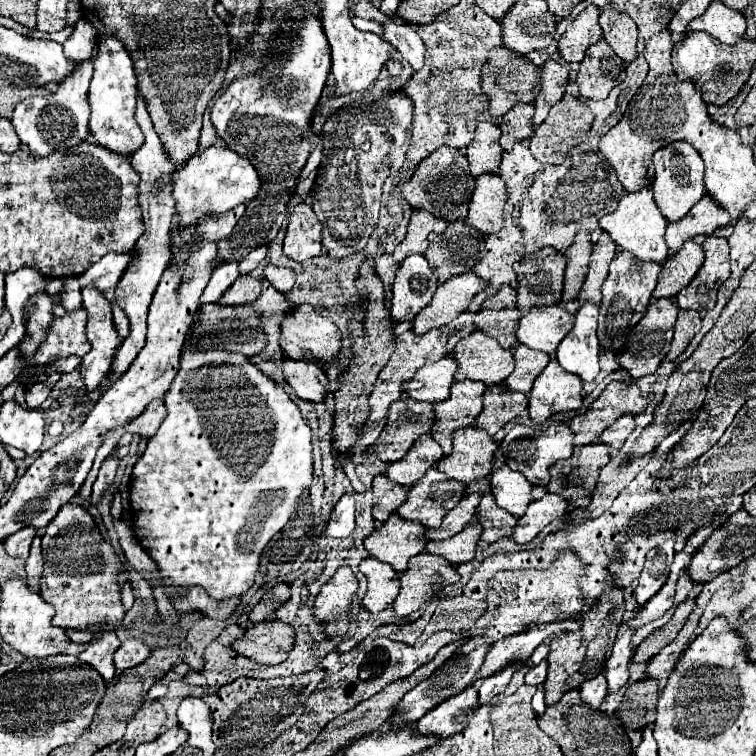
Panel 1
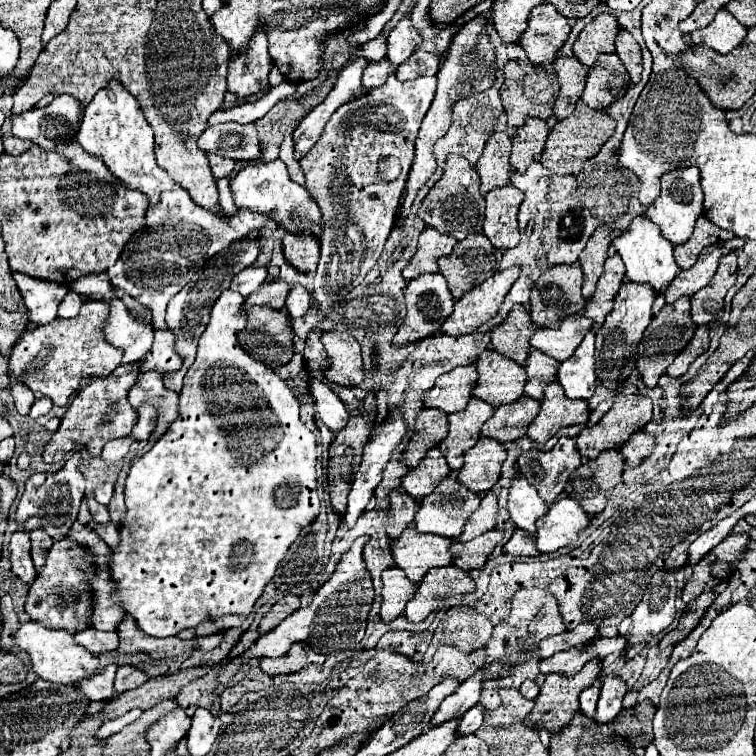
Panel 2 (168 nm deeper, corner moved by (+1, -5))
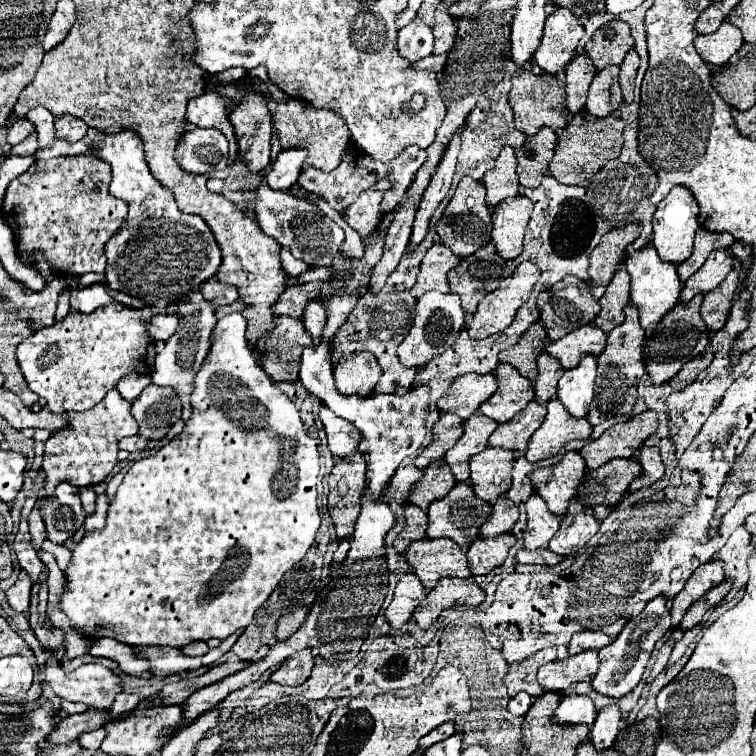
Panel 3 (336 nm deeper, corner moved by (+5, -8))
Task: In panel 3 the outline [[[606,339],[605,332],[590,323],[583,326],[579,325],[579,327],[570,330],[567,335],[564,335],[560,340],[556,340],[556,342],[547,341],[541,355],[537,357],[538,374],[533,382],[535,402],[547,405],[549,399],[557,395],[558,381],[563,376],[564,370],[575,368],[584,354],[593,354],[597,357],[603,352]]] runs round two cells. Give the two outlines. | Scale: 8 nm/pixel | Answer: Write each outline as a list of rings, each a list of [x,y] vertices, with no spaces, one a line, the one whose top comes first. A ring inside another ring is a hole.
[[[593,323],[570,330],[556,342],[547,341],[543,351],[556,358],[564,370],[575,368],[584,354],[598,356],[606,346],[607,336]]]
[[[542,351],[537,357],[537,369],[534,383],[534,400],[542,405],[547,405],[550,398],[557,395],[558,381],[563,376],[564,368],[556,358]]]

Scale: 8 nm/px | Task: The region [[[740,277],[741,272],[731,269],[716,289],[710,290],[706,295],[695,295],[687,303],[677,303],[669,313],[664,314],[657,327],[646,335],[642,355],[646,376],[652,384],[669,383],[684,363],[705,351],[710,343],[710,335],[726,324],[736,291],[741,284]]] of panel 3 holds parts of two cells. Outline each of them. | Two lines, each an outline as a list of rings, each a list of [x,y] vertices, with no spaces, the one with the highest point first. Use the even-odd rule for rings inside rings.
[[[731,269],[716,289],[710,290],[709,293],[704,295],[700,315],[711,334],[726,324],[736,291],[741,284],[740,277],[741,272]]]
[[[704,294],[695,295],[687,303],[677,303],[676,306],[664,314],[657,327],[648,333],[645,346],[642,346],[643,361],[648,380],[654,385],[669,383],[680,368],[692,360],[696,355],[705,351],[710,343],[710,331],[700,315],[700,307]]]

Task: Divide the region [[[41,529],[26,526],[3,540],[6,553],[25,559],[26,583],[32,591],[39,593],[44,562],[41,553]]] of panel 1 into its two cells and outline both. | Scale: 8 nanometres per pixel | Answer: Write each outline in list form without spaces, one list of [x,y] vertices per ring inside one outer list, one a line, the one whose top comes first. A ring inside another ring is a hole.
[[[26,526],[24,529],[17,530],[16,533],[7,536],[3,540],[3,547],[6,553],[12,557],[28,559],[29,550],[36,533],[37,529],[33,529],[32,526]]]
[[[37,529],[36,537],[34,537],[29,550],[28,559],[25,559],[26,583],[36,593],[40,591],[40,581],[44,568],[43,554],[41,553],[42,534],[43,531]]]

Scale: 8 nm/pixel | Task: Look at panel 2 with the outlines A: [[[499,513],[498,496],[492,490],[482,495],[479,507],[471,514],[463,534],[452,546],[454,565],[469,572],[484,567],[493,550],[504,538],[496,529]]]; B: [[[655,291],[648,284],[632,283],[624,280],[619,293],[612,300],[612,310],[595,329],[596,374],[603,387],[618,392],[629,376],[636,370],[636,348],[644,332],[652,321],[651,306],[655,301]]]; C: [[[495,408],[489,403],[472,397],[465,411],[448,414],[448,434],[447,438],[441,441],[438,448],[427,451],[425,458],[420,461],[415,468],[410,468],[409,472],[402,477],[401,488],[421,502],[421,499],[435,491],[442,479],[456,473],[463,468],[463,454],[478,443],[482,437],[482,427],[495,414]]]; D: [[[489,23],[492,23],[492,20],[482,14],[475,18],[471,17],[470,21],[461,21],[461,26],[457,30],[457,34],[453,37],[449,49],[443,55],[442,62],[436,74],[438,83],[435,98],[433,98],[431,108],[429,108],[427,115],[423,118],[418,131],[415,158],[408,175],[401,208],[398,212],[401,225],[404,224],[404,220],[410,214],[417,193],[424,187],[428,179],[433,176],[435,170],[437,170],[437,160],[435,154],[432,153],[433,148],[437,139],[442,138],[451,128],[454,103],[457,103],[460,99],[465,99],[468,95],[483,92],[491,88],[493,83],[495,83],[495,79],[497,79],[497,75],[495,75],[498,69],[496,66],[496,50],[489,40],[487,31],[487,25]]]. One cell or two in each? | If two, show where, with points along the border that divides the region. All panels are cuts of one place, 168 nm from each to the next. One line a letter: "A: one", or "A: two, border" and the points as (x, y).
A: two, border (495, 529), (487, 530), (465, 542), (457, 541)
B: one
C: two, border (438, 448), (445, 460), (453, 472)
D: one

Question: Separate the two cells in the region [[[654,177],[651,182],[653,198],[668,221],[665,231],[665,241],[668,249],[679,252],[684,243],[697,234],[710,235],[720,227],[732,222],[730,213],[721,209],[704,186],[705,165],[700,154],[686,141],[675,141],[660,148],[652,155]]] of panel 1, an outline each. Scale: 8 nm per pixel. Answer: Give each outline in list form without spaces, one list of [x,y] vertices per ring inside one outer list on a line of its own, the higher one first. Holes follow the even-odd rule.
[[[675,141],[656,150],[651,160],[655,171],[651,182],[654,201],[666,221],[679,221],[707,192],[704,186],[704,161],[686,141]]]
[[[709,193],[704,194],[696,205],[692,206],[686,216],[679,221],[668,221],[665,231],[665,241],[668,249],[679,252],[684,243],[697,234],[710,235],[720,227],[732,222],[730,213],[721,209]]]

